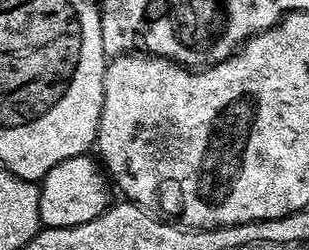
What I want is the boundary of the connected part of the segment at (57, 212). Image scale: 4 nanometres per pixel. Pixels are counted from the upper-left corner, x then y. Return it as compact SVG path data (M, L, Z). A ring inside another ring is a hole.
M91 154L77 155L60 161L40 181L39 222L45 227L63 228L92 221L111 206L110 191L112 192L112 189L107 176Z

